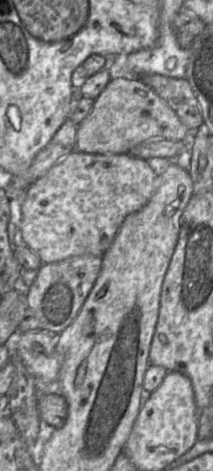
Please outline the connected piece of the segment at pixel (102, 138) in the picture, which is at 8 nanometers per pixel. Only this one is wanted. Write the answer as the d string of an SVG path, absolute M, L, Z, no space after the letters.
M121 77L116 79L110 79L104 90L94 100L93 107L90 113L78 124L76 150L90 154L127 154L131 148L148 140L167 139L172 141L185 142L185 137L189 130L196 129L189 129L186 125L184 125L177 116L177 114L174 112L174 110L170 108L170 106L151 87L146 85L139 77Z

